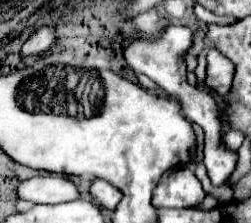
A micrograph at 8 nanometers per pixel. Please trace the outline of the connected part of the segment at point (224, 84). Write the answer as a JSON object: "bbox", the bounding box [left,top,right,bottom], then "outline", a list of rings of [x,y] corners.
{"bbox":[205,50,235,96],"outline":[[[207,50],[207,80],[205,84],[219,96],[227,96],[235,76],[235,64],[219,54],[217,50]]]}

